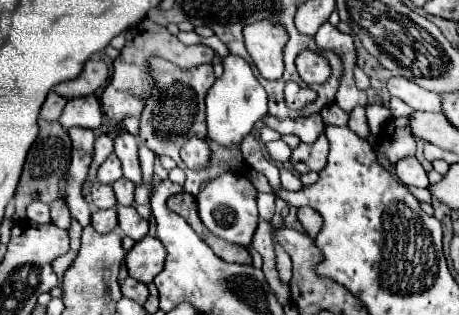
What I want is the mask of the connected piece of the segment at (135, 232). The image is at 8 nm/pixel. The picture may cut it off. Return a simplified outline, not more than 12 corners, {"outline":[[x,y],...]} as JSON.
{"outline":[[117,207],[119,227],[127,237],[139,241],[149,223],[135,207]]}

